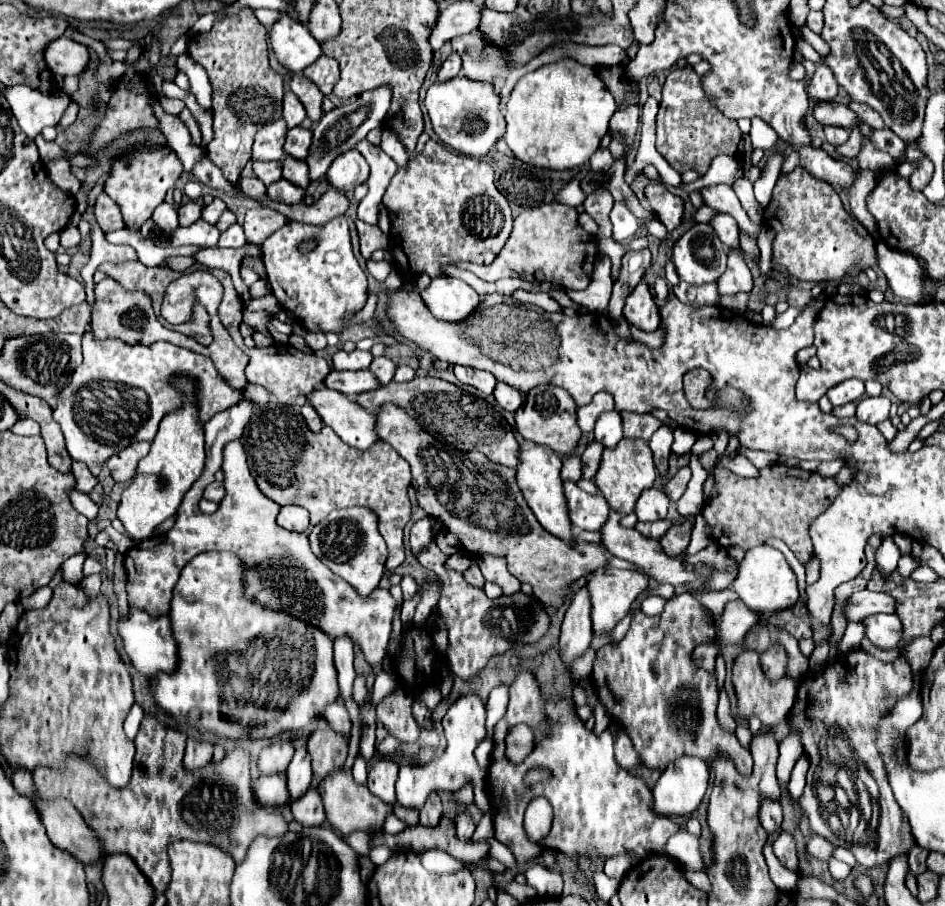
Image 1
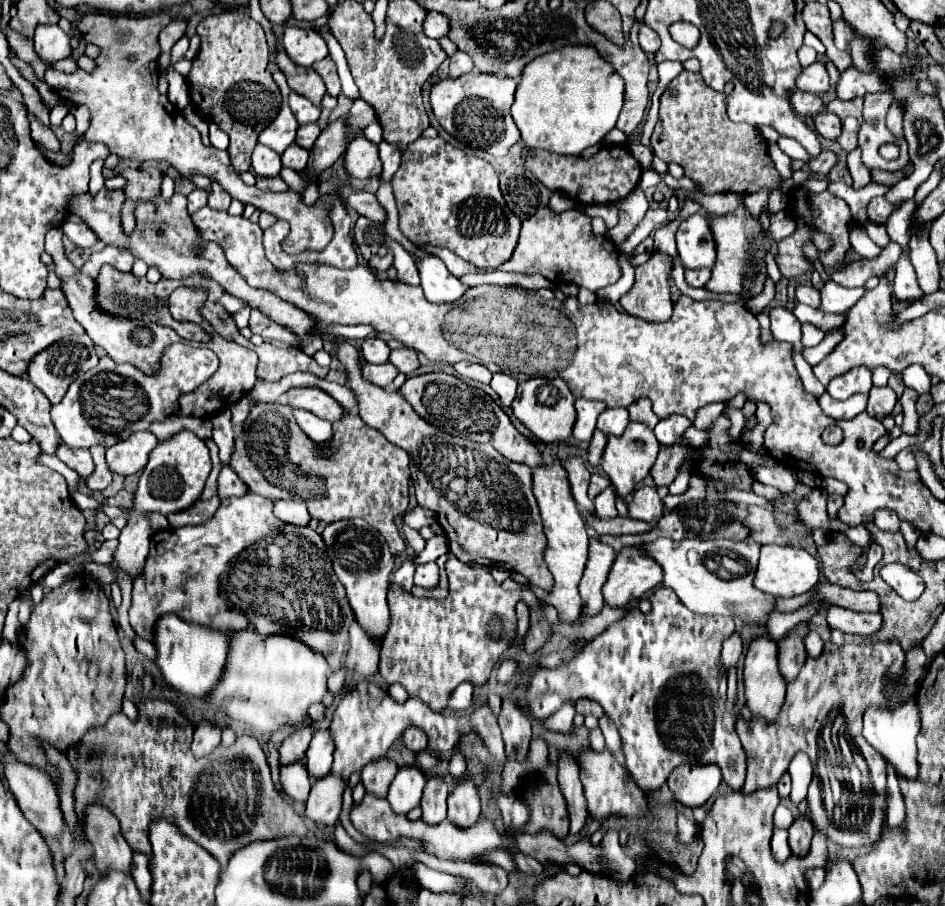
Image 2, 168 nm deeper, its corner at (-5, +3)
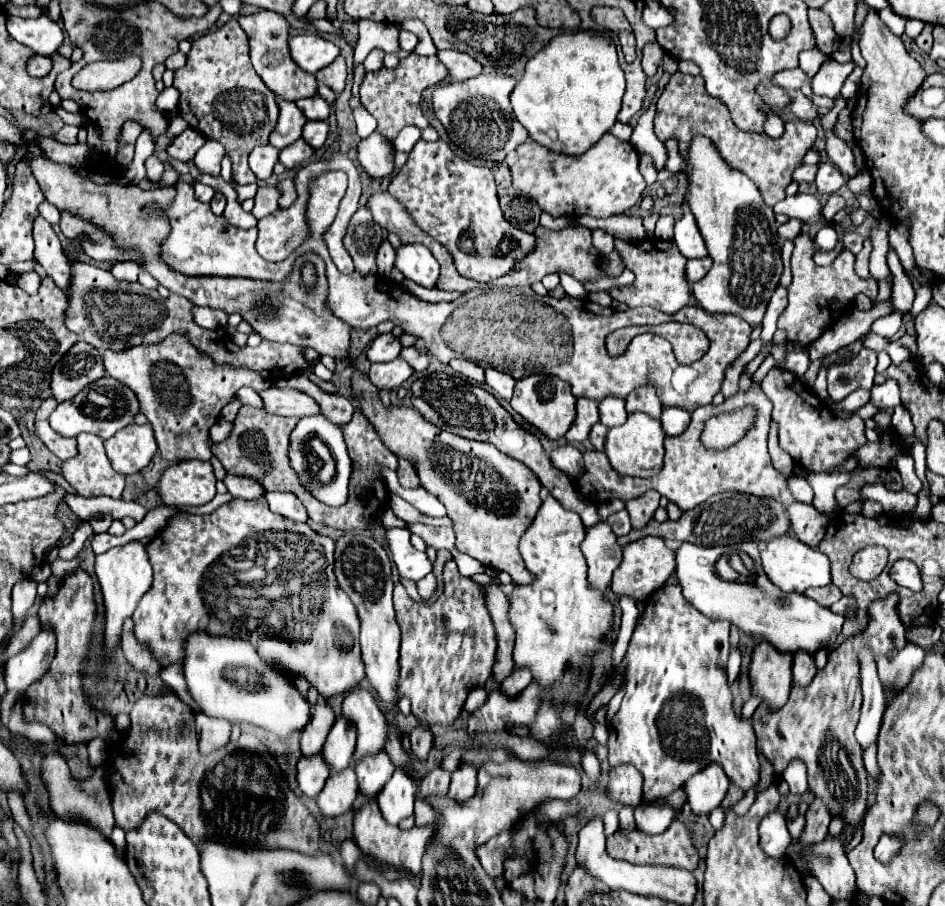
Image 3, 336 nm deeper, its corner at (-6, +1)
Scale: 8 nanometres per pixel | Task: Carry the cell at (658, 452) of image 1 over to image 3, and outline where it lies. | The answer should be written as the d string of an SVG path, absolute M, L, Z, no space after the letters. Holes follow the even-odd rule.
M668 407L662 411L662 429L668 437L676 437L680 433L684 433L688 429L690 423L690 415L686 411L680 411L678 407Z

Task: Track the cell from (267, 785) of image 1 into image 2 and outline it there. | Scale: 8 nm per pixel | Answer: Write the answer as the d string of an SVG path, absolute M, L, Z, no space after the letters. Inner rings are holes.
M295 761L281 767L281 785L283 791L297 803L305 803L311 787L311 777L305 761Z

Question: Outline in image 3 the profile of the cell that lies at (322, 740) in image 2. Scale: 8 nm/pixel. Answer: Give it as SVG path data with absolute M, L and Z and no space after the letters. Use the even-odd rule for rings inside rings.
M344 717L336 719L332 731L328 733L328 737L322 745L324 761L330 765L330 769L334 773L338 773L350 765L354 745L356 745L356 729L352 727L352 723L348 723Z

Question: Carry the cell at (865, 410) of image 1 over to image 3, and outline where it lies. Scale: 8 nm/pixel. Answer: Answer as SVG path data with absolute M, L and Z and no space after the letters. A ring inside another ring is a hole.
M888 379L886 383L882 385L874 385L872 387L872 405L876 405L880 411L888 411L888 409L894 409L898 407L902 401L900 401L900 389L898 389L898 383Z

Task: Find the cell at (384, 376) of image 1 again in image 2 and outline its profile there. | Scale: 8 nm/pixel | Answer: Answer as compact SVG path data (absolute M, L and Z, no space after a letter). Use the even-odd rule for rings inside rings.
M401 347L401 349L391 351L389 361L391 361L401 373L405 373L405 375L413 373L413 371L419 369L419 365L421 365L421 363L417 361L417 353L415 353L413 349L407 349L407 347Z

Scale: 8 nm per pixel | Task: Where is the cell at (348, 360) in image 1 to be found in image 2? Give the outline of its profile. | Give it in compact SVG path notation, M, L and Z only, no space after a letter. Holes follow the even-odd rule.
M369 337L369 339L363 341L361 353L363 353L367 363L387 363L391 349L389 349L389 345L383 339Z

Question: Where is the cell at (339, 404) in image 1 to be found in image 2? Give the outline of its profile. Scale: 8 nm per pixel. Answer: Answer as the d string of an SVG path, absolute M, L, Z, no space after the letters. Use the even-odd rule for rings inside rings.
M303 387L303 389L289 389L283 399L287 401L287 405L297 407L297 409L307 409L311 413L315 413L321 419L327 419L331 423L339 421L343 417L343 407L339 407L339 403L335 403L333 397L329 397L325 391L317 389L317 387Z

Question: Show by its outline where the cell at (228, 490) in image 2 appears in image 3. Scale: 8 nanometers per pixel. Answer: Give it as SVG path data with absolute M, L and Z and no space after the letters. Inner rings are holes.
M226 475L224 485L226 485L228 493L238 499L256 499L256 497L264 495L264 489L260 487L260 483L256 483L254 479L248 479L248 477Z

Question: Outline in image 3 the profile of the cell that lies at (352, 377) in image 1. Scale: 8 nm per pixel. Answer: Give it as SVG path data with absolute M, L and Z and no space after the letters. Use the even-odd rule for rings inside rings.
M402 357L390 361L390 363L374 363L370 367L370 381L378 387L378 389L396 389L400 387L408 377L412 375L412 367L408 367L408 363L404 363Z

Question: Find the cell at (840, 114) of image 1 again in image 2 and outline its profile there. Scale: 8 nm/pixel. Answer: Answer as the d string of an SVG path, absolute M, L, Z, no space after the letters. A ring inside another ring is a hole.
M795 89L795 93L791 93L791 107L795 109L795 113L799 117L815 115L815 113L819 113L819 111L825 109L823 101L817 95L805 93L805 91L799 91L799 89Z

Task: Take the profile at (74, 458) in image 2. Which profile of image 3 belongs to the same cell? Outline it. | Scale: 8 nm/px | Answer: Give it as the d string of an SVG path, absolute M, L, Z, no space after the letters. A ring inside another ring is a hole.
M36 421L36 433L38 437L46 443L46 447L62 461L68 461L72 457L76 457L78 449L76 449L76 439L68 439L68 437L62 437L58 435L50 425L48 421Z

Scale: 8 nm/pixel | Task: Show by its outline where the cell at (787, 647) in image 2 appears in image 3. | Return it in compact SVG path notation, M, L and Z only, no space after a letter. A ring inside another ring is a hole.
M796 651L794 653L794 663L792 663L792 675L794 675L794 685L808 685L812 681L812 675L816 675L816 665L810 653L806 651Z

